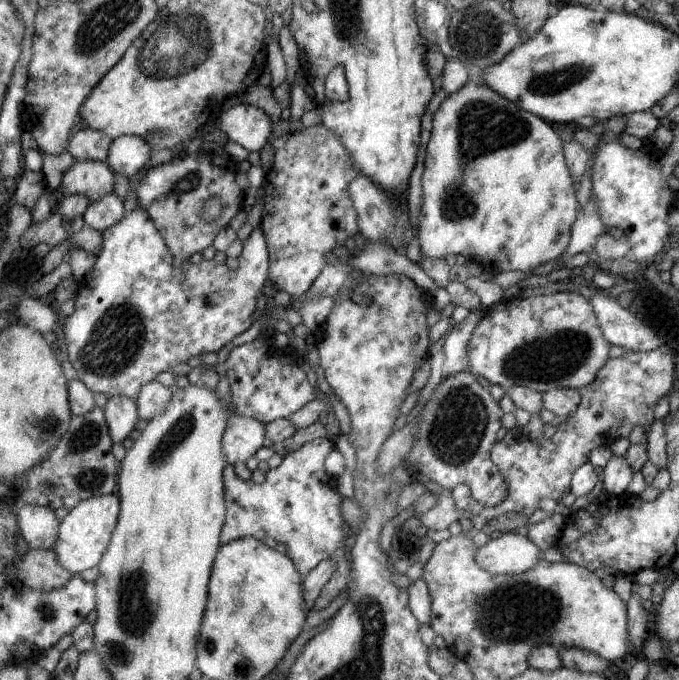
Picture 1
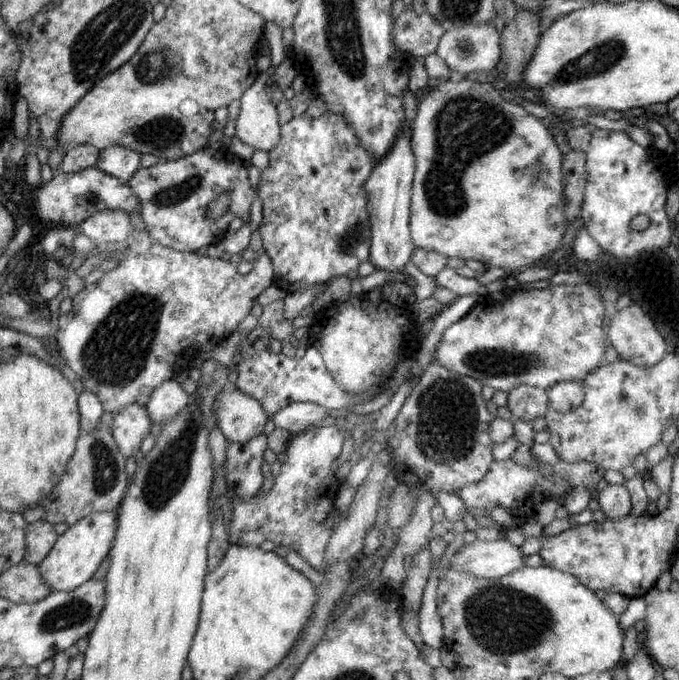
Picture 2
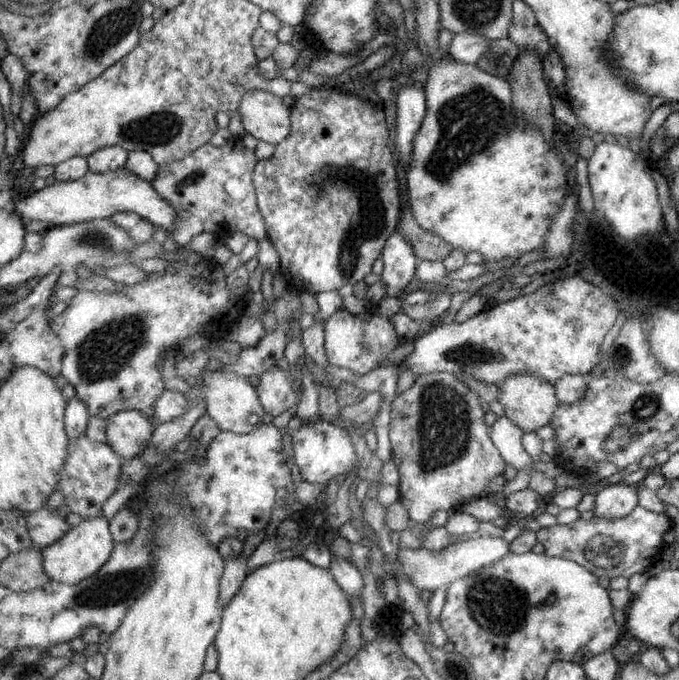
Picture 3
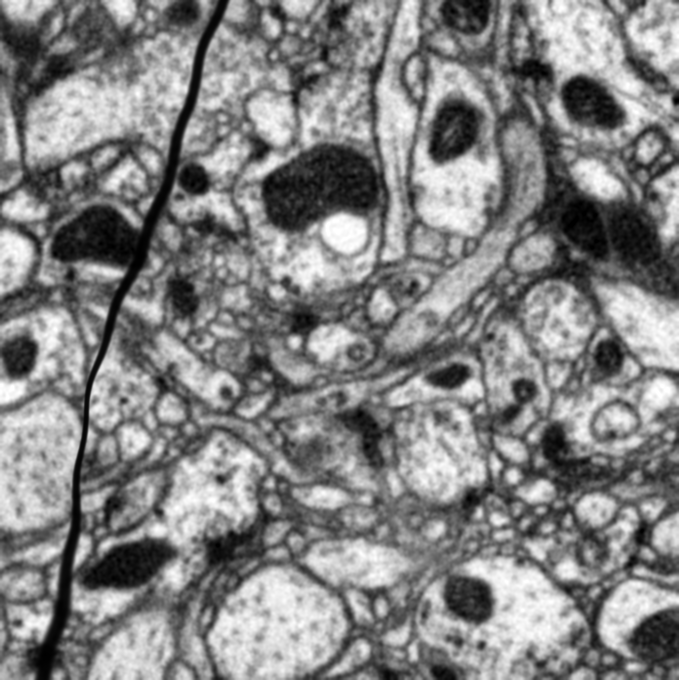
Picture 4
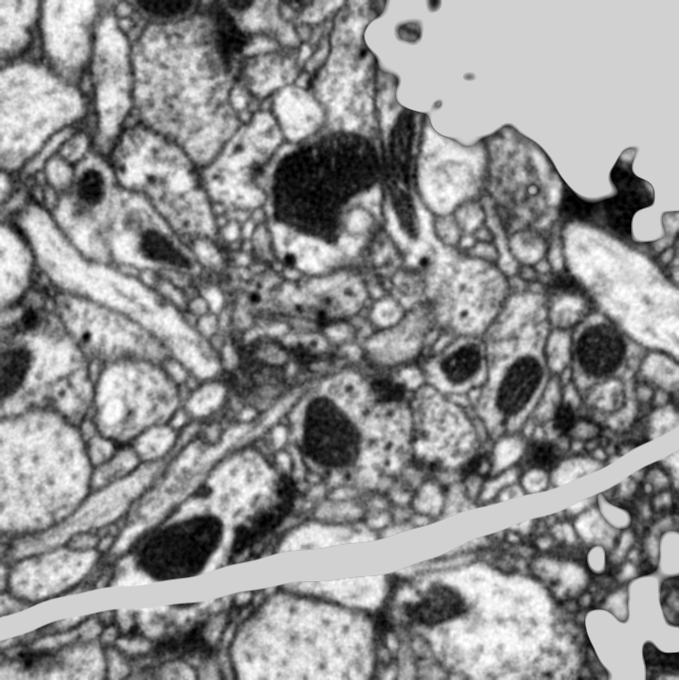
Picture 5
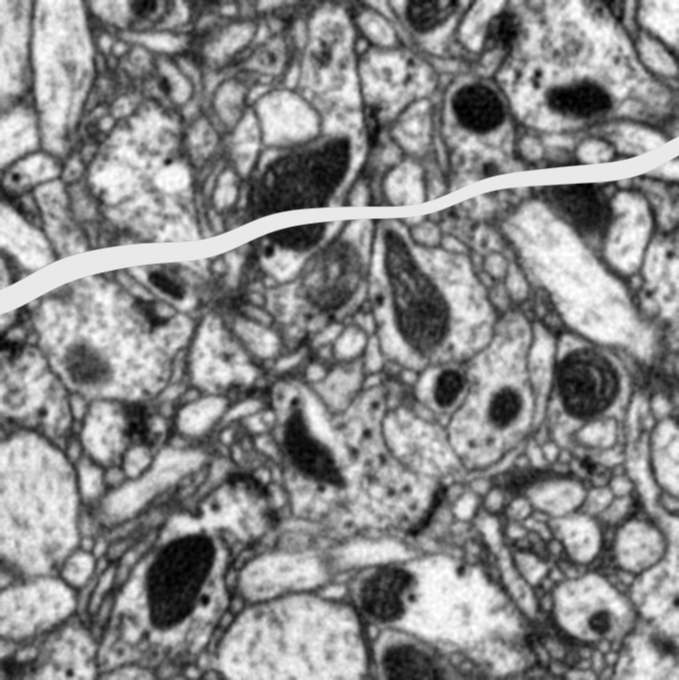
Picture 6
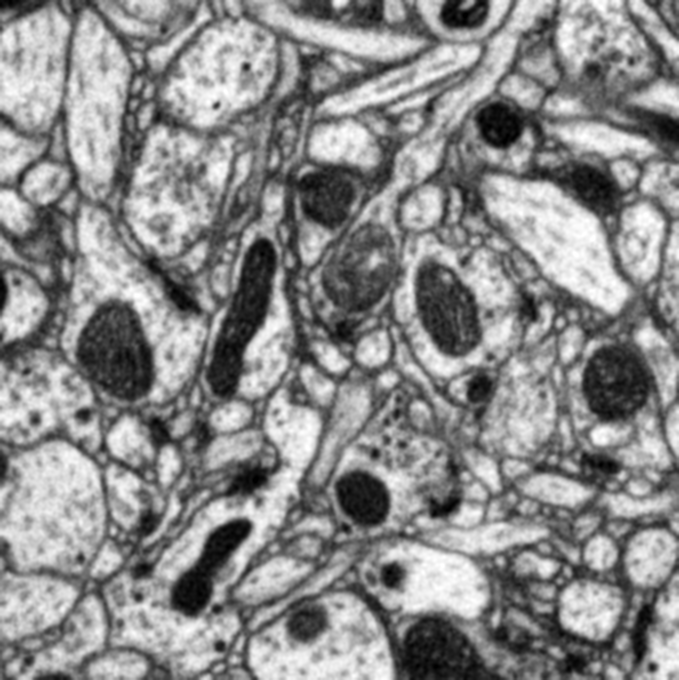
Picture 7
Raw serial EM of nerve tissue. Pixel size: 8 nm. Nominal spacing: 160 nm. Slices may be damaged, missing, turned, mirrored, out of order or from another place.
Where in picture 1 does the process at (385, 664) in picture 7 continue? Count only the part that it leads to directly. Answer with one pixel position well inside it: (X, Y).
(257, 608)

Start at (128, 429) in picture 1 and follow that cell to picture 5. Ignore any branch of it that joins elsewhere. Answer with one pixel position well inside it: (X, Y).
(154, 443)

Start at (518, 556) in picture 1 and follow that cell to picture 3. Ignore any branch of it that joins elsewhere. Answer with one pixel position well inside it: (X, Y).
(429, 570)

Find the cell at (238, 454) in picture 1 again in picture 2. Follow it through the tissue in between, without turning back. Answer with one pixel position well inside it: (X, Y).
(242, 417)

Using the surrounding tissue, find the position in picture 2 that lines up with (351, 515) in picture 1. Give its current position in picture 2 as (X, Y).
(346, 506)

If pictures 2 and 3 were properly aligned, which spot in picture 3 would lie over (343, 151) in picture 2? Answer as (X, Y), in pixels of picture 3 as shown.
(346, 143)

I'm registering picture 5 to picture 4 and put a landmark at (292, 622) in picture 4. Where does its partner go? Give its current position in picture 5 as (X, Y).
(304, 635)

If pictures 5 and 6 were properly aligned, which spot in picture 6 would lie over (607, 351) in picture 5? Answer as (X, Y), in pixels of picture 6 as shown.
(593, 378)

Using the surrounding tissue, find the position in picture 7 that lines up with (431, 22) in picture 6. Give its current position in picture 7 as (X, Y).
(462, 30)

